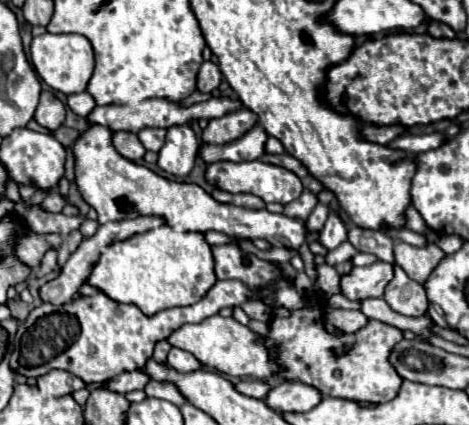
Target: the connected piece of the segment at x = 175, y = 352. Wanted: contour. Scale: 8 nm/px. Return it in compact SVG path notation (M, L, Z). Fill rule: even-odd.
M172 347L168 353L168 365L180 373L192 373L192 371L198 371L204 367L192 353L176 349L176 347Z

